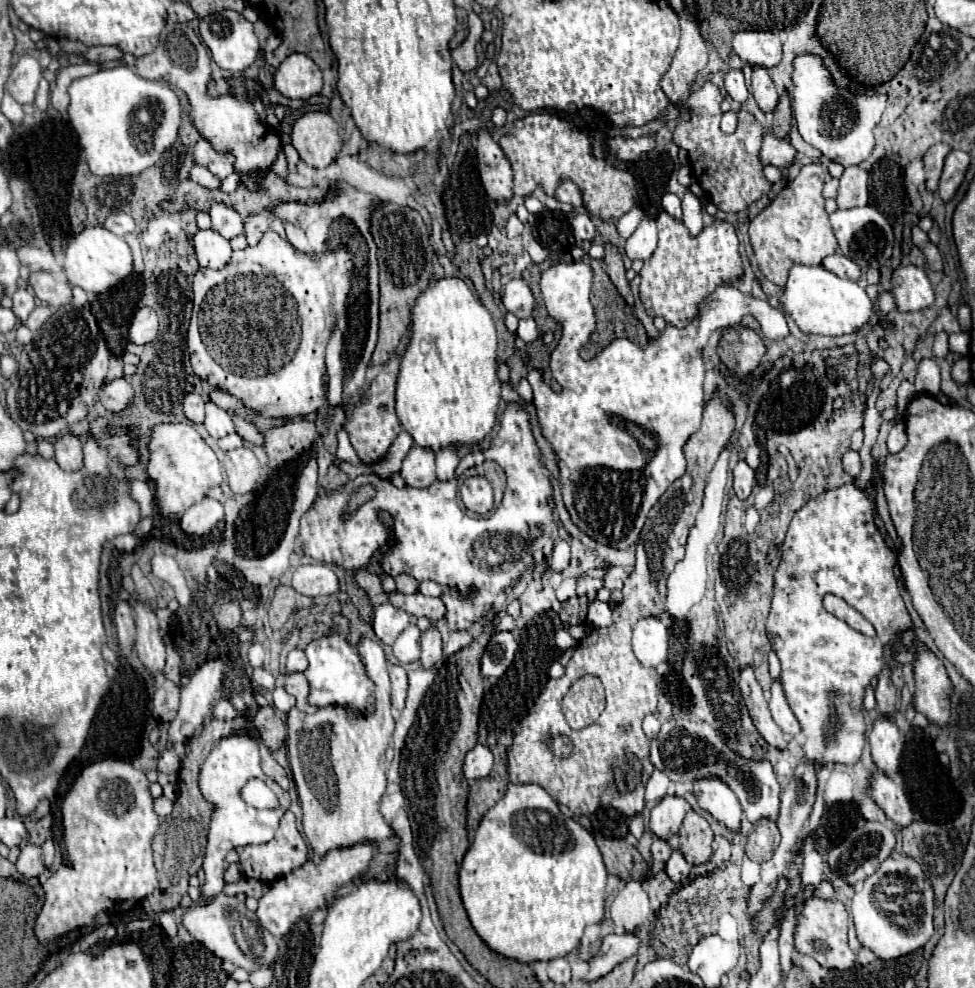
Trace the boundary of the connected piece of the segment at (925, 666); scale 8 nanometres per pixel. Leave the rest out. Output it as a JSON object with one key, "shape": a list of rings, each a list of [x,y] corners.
{"shape":[[[908,629],[906,635],[902,635],[902,647],[916,653],[916,657],[912,661],[914,685],[916,685],[916,691],[914,691],[914,697],[912,697],[912,709],[924,713],[930,723],[934,723],[938,727],[946,727],[948,721],[950,721],[950,697],[954,693],[954,687],[950,683],[950,677],[946,673],[946,667],[944,667],[942,659],[918,641],[914,629]]]}

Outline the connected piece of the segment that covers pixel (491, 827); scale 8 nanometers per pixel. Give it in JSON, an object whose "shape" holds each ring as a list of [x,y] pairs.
{"shape":[[[526,783],[526,785],[508,785],[506,795],[486,811],[486,815],[480,819],[480,825],[476,829],[476,839],[472,841],[472,845],[468,847],[459,871],[459,890],[464,907],[468,911],[468,917],[476,929],[476,933],[482,937],[482,941],[486,941],[486,945],[490,945],[490,949],[494,949],[496,953],[502,953],[504,957],[522,961],[522,963],[532,963],[532,961],[550,961],[556,957],[564,957],[568,955],[578,943],[580,937],[584,933],[584,929],[590,923],[600,923],[604,917],[604,899],[606,899],[606,867],[600,855],[600,849],[594,841],[594,837],[572,817],[568,817],[568,813],[562,813],[560,805],[536,783]]]}

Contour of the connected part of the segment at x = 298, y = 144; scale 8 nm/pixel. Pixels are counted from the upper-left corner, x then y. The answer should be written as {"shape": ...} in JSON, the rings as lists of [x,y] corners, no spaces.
{"shape":[[[310,111],[294,123],[292,145],[306,165],[324,169],[336,159],[342,141],[336,133],[336,123],[328,113]]]}

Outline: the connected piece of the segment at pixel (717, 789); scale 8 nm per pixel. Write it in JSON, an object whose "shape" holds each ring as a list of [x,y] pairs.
{"shape":[[[706,779],[694,783],[694,795],[698,805],[706,809],[726,829],[738,831],[742,827],[742,807],[732,789],[720,779]]]}

